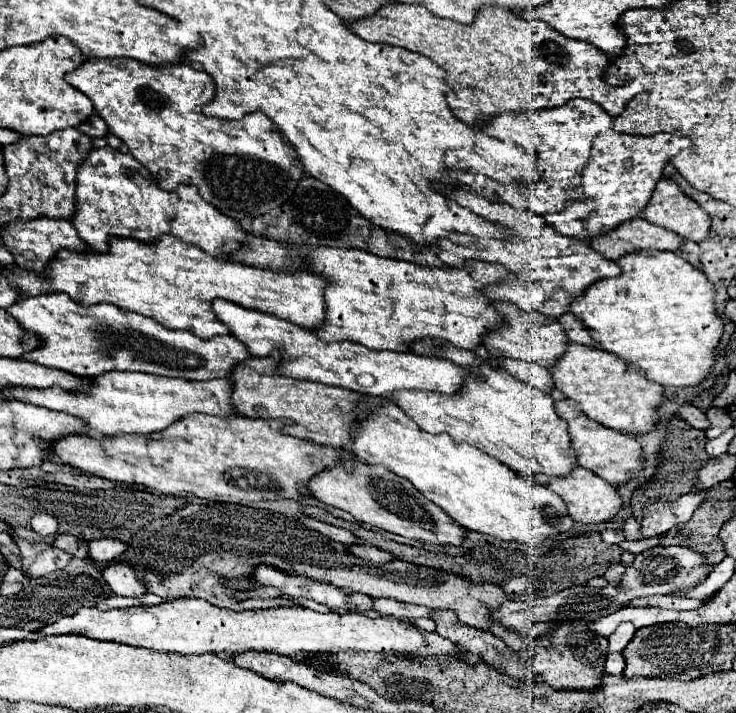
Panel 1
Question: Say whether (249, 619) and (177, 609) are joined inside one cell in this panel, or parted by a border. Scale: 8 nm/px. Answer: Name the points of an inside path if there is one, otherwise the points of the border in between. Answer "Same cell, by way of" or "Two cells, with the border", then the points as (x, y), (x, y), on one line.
Same cell, by way of (217, 617)

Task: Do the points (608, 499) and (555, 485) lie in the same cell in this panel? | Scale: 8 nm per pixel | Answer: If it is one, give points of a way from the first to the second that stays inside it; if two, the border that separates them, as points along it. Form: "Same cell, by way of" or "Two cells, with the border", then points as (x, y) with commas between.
Same cell, by way of (581, 485)

